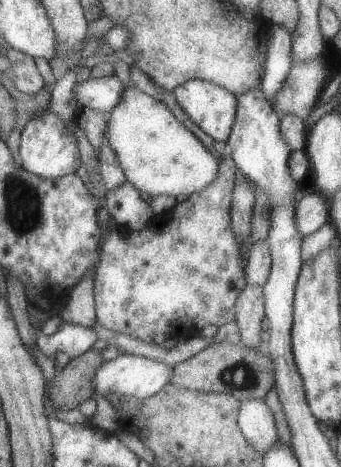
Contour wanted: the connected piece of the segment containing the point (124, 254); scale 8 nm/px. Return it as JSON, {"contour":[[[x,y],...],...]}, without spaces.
{"contour":[[[230,154],[225,155],[219,162],[219,171],[216,173],[216,178],[202,190],[193,192],[187,199],[179,199],[174,206],[174,210],[172,210],[172,216],[168,218],[168,224],[162,226],[162,228],[155,228],[154,225],[150,224],[141,231],[134,231],[118,224],[115,225],[106,241],[103,242],[100,249],[99,263],[95,270],[95,313],[98,324],[114,332],[152,343],[155,342],[155,333],[164,337],[174,337],[178,334],[178,330],[182,330],[182,326],[186,326],[186,330],[202,330],[203,326],[210,326],[210,324],[221,327],[223,324],[236,321],[235,304],[243,288],[248,284],[239,244],[231,229],[231,202],[236,172],[238,172],[238,168],[234,159]]]}

